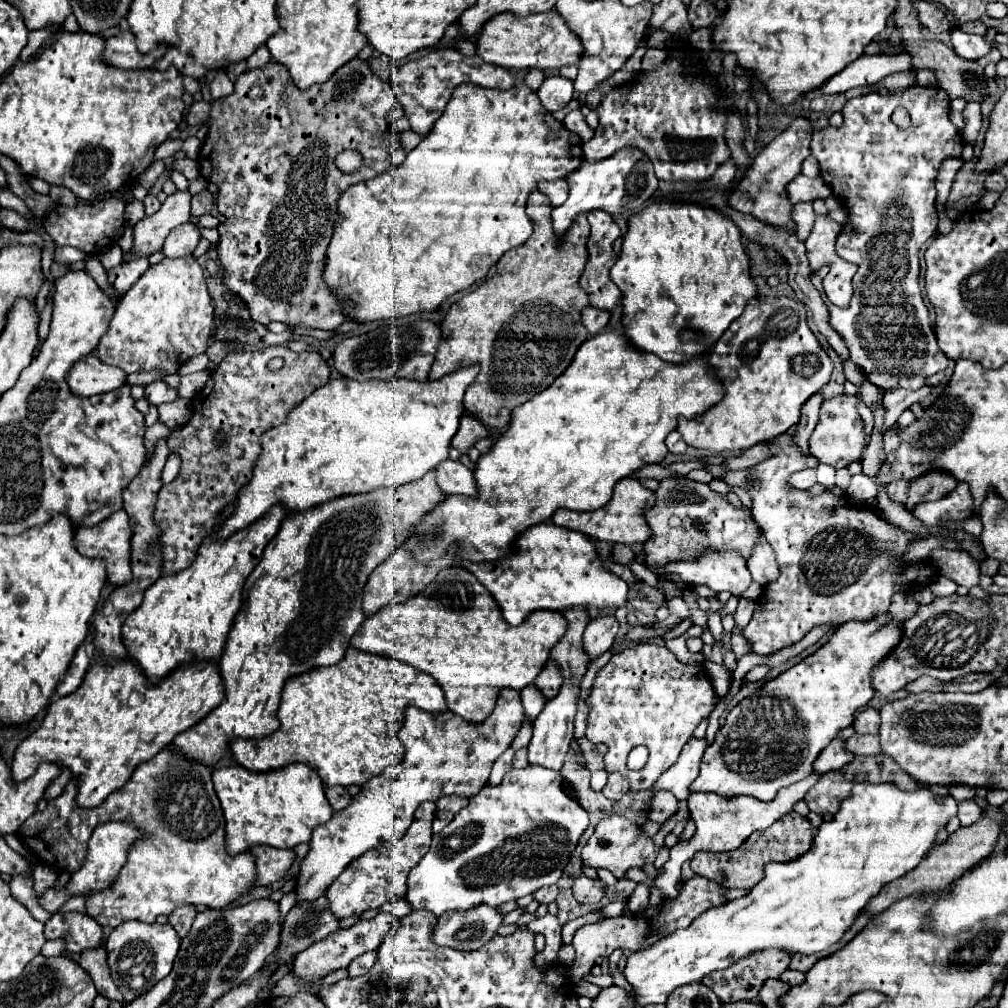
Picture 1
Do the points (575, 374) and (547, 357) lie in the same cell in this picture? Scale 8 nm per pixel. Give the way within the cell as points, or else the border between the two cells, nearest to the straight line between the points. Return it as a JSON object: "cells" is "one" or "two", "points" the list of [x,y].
{"cells":"two","points":[[518,403],[529,401],[535,394],[549,387],[568,368],[580,345],[591,336]]}

